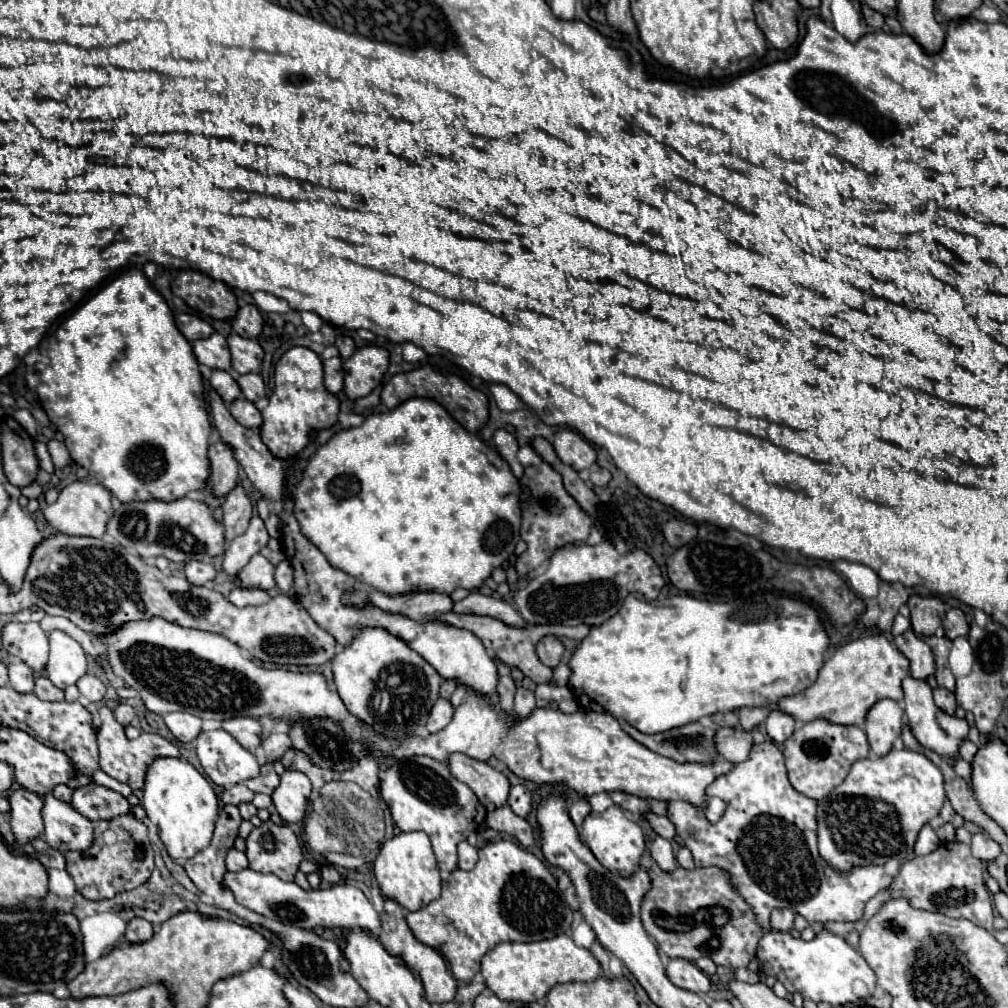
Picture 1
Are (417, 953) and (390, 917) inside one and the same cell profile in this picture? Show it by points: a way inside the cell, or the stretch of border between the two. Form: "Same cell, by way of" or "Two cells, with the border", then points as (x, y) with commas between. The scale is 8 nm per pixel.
Same cell, by way of (401, 928)

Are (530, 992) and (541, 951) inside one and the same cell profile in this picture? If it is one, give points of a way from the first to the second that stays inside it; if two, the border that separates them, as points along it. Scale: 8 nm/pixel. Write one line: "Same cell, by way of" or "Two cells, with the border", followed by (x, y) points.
Same cell, by way of (530, 972)

